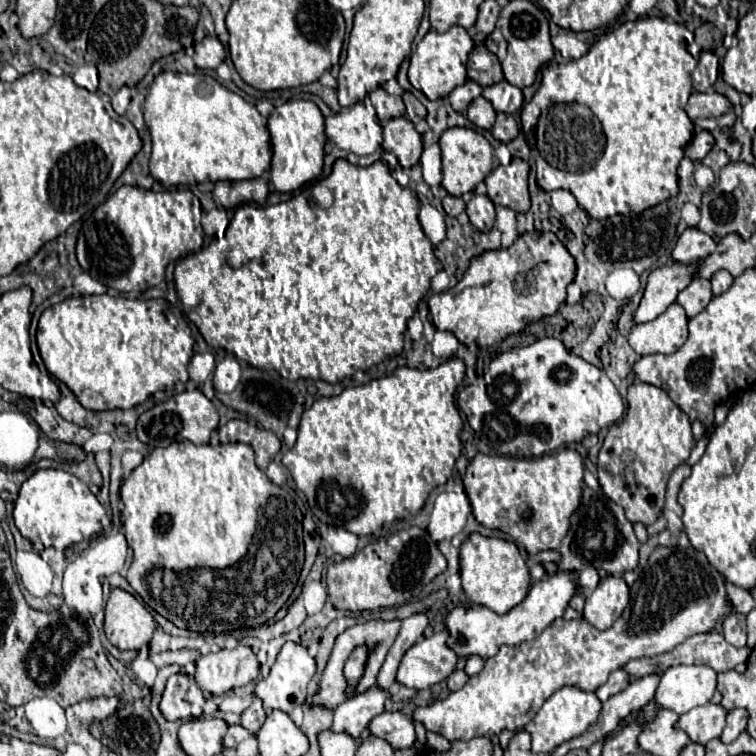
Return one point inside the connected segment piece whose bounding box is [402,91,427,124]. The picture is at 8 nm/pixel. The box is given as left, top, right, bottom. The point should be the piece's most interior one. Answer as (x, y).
(415, 111)

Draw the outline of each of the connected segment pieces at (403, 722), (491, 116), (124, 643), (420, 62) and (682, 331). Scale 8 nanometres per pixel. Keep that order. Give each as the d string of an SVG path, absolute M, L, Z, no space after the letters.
M382 712L370 722L370 732L388 740L394 750L410 748L416 742L414 724L402 712Z
M482 96L476 98L468 110L466 110L466 118L476 126L476 128L482 128L482 130L490 130L494 120L496 120L496 110L492 108L492 104L488 104L488 100L484 100Z
M114 588L104 611L104 631L110 644L120 650L140 650L150 642L156 620L132 594Z
M452 26L444 34L430 30L418 42L418 46L410 58L408 78L410 78L412 86L416 90L422 90L430 100L446 98L456 86L466 82L466 60L468 60L468 54L472 52L472 48L474 48L474 42L472 42L470 34L460 26Z
M680 304L668 306L664 314L660 314L652 322L634 324L628 336L630 346L636 354L672 354L676 352L688 338L688 318Z

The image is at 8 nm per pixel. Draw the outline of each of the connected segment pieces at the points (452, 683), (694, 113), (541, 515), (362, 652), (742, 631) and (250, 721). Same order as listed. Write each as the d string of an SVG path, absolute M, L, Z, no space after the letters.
M454 670L454 672L448 676L448 680L446 680L446 684L448 684L448 690L450 690L450 692L460 690L466 682L468 682L468 674L466 674L464 670Z
M714 90L710 92L692 92L686 114L690 120L700 126L702 130L716 130L716 128L728 128L734 124L736 114L730 104L730 100Z
M562 448L540 458L512 458L476 454L464 474L464 490L476 520L514 538L528 554L558 550L568 532L568 520L580 506L584 462L576 450Z
M356 646L352 650L352 654L348 656L348 660L344 664L344 678L348 682L348 686L344 690L346 694L352 694L356 690L356 684L360 682L360 676L364 676L366 660L368 660L368 646Z
M732 612L730 616L726 616L722 628L724 628L724 638L732 646L736 646L736 648L746 646L746 620L742 614Z
M254 698L254 702L242 712L242 726L246 728L246 730L250 730L250 732L258 732L260 730L260 726L264 724L264 720L266 720L266 710L264 710L264 706L262 706L262 700L260 698Z

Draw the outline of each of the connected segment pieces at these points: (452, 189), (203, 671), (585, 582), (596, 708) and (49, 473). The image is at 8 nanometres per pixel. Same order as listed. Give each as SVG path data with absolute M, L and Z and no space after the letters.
M448 128L440 136L440 148L442 148L442 186L452 196L462 196L466 192L474 192L476 184L482 182L488 172L493 170L493 147L490 142L472 128Z
M248 646L218 650L196 660L196 684L210 694L224 694L232 688L254 682L260 674L256 654Z
M588 566L588 568L584 568L584 570L580 572L580 586L582 586L586 592L594 590L594 588L598 586L598 582L600 582L600 576L598 576L598 570L596 570L594 566Z
M562 686L544 702L540 712L526 726L526 730L532 736L532 752L542 752L542 754L554 752L560 744L580 736L588 726L592 726L598 720L600 708L602 704L594 692L586 692L576 686Z
M41 469L32 474L20 488L18 500L14 502L14 522L24 538L30 542L40 540L46 548L68 548L70 544L90 540L94 534L102 532L102 518L105 508L90 492L90 488L62 469Z

